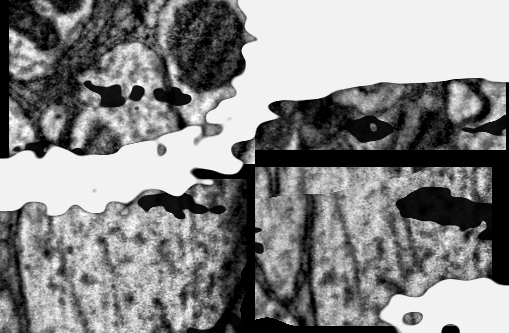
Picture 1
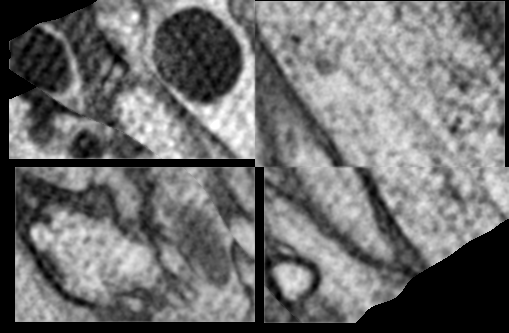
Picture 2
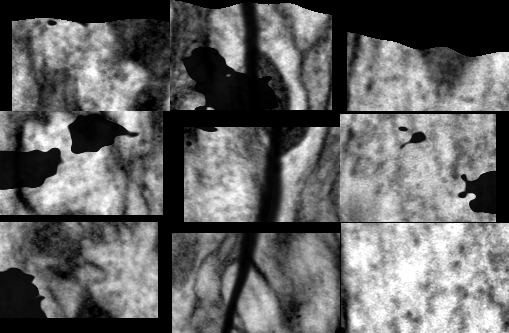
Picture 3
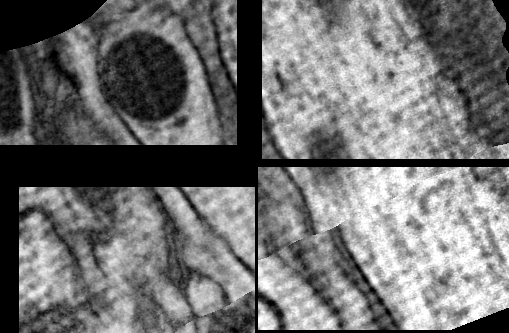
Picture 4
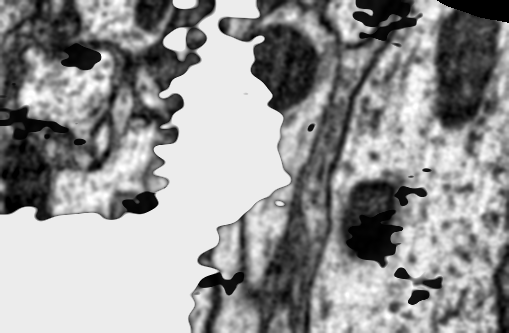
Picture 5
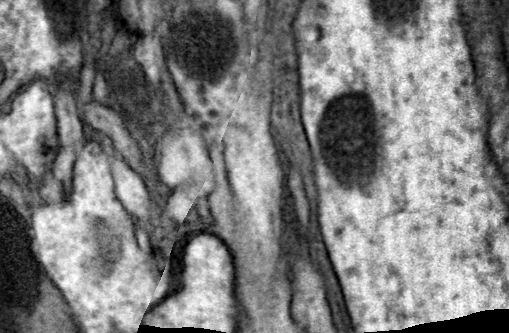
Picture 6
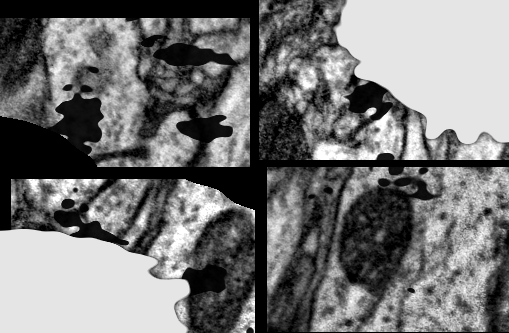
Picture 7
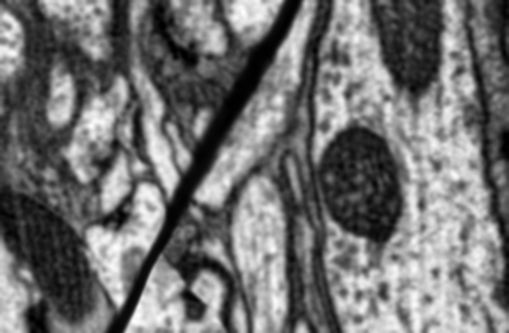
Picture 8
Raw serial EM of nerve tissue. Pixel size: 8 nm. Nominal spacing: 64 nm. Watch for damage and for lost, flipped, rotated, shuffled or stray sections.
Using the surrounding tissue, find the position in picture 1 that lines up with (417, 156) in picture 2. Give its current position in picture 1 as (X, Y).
(379, 220)

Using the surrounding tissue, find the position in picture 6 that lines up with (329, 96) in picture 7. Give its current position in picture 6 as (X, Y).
(23, 164)

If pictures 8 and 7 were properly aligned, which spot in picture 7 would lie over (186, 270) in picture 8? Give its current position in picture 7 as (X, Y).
(161, 111)

